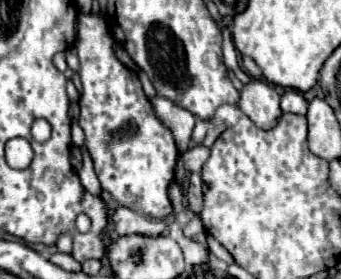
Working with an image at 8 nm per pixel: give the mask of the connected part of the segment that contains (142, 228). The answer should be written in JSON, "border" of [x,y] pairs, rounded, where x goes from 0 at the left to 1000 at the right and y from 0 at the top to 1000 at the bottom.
{"border":[[[346,738],[328,767],[323,767],[334,817],[352,846],[364,839],[434,839],[434,846],[463,846],[481,832],[487,803],[475,789],[440,789],[434,774],[411,767],[411,760],[387,760],[381,746]]]}

